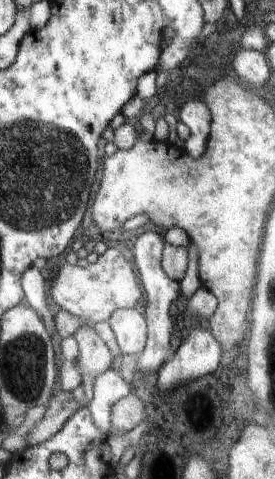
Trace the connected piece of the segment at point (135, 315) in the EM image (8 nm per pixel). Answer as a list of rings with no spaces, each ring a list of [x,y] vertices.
[[[114,310],[108,321],[122,355],[136,357],[144,350],[147,342],[147,324],[146,318],[138,310]]]

